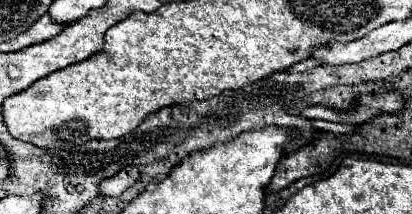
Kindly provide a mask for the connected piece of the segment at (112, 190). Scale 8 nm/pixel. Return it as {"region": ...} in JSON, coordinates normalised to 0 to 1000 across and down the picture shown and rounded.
{"region":[[[323,776],[299,785],[279,822],[269,822],[265,841],[245,841],[240,907],[245,916],[274,916],[274,925],[284,925],[284,916],[294,916],[294,897],[303,897],[313,869],[323,869],[333,822],[337,822],[333,785],[323,785]]]}

